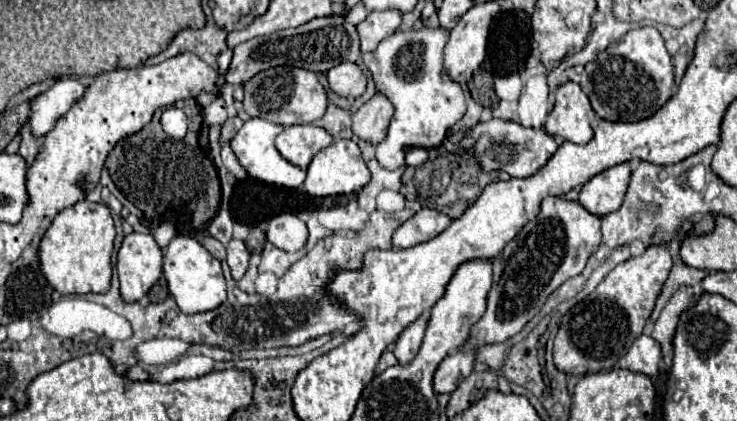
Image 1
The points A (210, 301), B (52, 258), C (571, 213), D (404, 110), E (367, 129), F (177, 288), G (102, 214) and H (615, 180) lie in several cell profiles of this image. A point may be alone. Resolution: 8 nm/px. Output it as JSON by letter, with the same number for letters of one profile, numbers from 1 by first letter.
{"A":1,"B":2,"C":3,"D":4,"E":5,"F":1,"G":2,"H":6}

